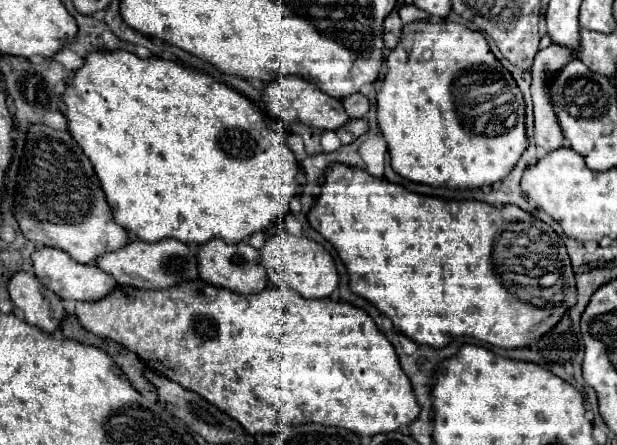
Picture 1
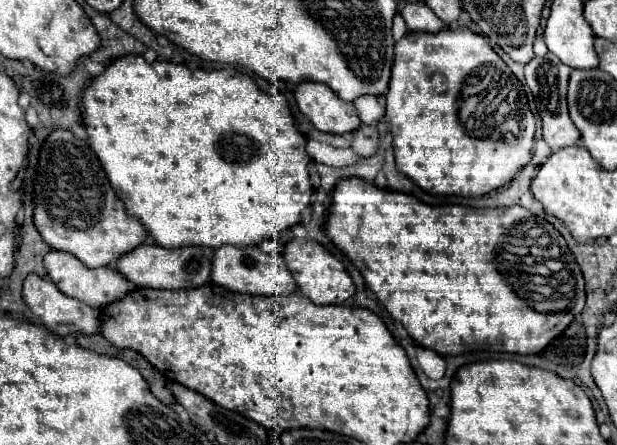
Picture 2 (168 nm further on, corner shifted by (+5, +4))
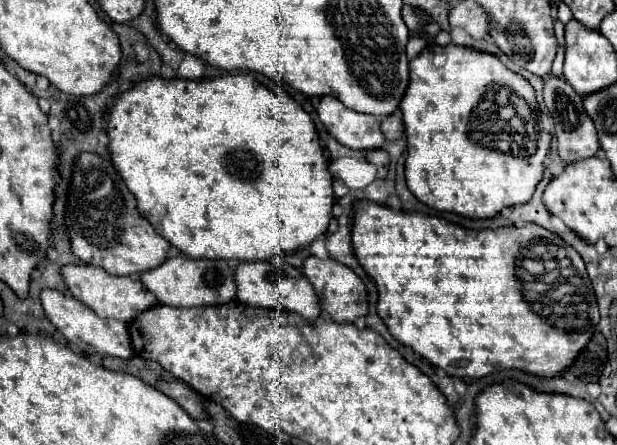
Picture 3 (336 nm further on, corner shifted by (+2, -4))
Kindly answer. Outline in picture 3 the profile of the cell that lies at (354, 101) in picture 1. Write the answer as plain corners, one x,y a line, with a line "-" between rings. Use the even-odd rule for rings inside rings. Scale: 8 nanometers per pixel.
396,110
396,112
390,114
390,116
384,116
382,122
380,122
380,130
382,130
382,134
386,136
386,140
396,140
396,138
400,138
400,136
402,136
402,130
404,130
402,120
400,120
400,110

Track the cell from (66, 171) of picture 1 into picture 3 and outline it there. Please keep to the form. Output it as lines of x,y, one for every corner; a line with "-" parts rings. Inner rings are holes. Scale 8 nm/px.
80,152
72,166
64,214
66,234
76,258
98,266
112,276
134,276
166,260
170,244
144,220
118,170
102,156

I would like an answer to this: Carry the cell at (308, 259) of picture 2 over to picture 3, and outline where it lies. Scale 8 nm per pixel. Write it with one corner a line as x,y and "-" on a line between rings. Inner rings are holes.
308,256
302,264
302,272
304,272
306,280
314,286
322,312
328,314
334,322
356,322
360,316
364,316
368,312
366,288
362,284
362,280
348,266
344,266
332,258
320,260
316,256

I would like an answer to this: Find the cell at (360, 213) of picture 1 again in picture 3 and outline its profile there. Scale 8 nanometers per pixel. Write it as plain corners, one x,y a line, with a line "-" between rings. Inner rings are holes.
354,200
352,244
354,244
354,254
360,262
360,266
366,270
366,274
378,286
376,310
378,310
378,316
386,322
390,334
396,340
400,340
404,346
410,346
414,352
418,352
428,362
436,364
448,376
454,376
454,378
482,378
482,376
488,376
490,372
494,372
496,368
518,368
518,370
526,370
530,374
546,376
546,378
558,376
566,366
570,366
574,362
576,354
592,338
596,324
600,320
594,290
592,290
592,284
590,284
590,278
586,274
586,268
584,268
580,254
572,246
568,246
560,236
556,236
554,232
550,232
538,224
528,222
524,226
508,226
508,228
500,228
496,232
488,232
488,230
466,232
464,228
460,228
458,224
454,224
446,218
422,216
416,212
410,212
410,214
398,212
398,210
392,210
388,206
376,204
372,200
-
536,250
540,250
540,274
534,274
536,268
532,266
532,262
538,262

